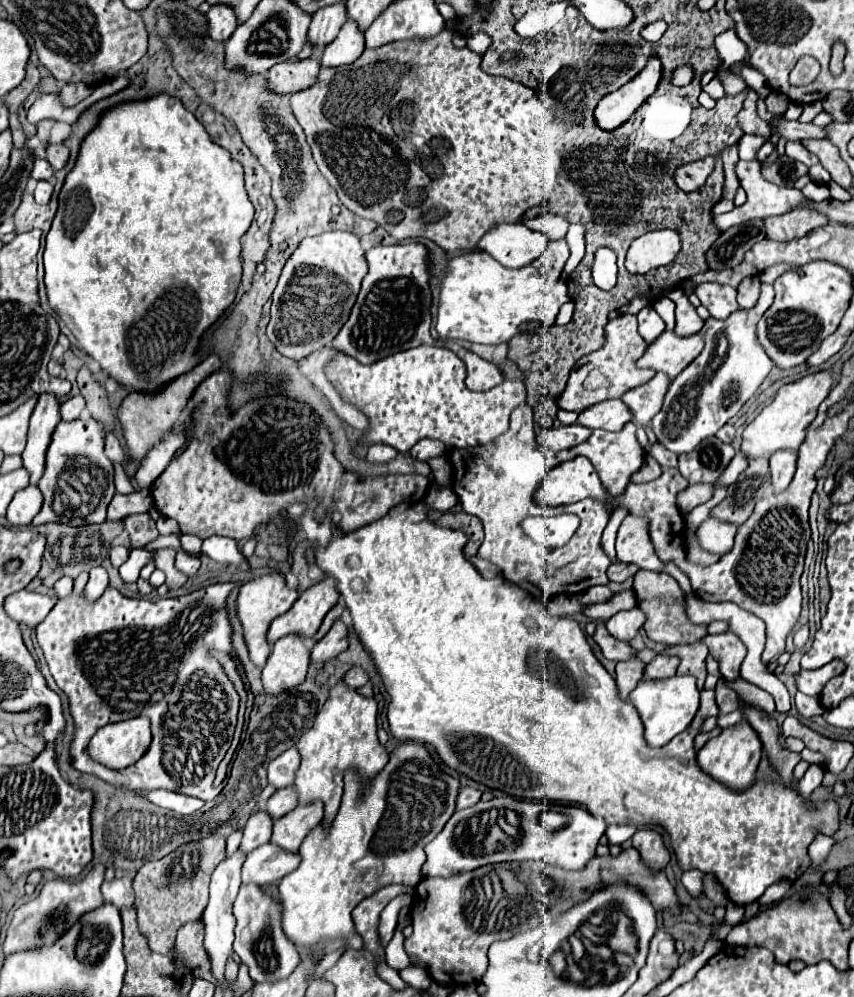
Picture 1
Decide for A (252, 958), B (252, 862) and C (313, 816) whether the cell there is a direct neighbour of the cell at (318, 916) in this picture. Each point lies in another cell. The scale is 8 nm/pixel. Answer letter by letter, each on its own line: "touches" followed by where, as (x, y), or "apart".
A: touches (282, 926)
B: touches (293, 869)
C: touches (308, 834)

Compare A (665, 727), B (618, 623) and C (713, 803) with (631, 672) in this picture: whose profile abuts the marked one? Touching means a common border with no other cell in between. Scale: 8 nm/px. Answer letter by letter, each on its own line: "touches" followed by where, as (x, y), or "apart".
A: touches (634, 688)
B: apart
C: touches (618, 690)

